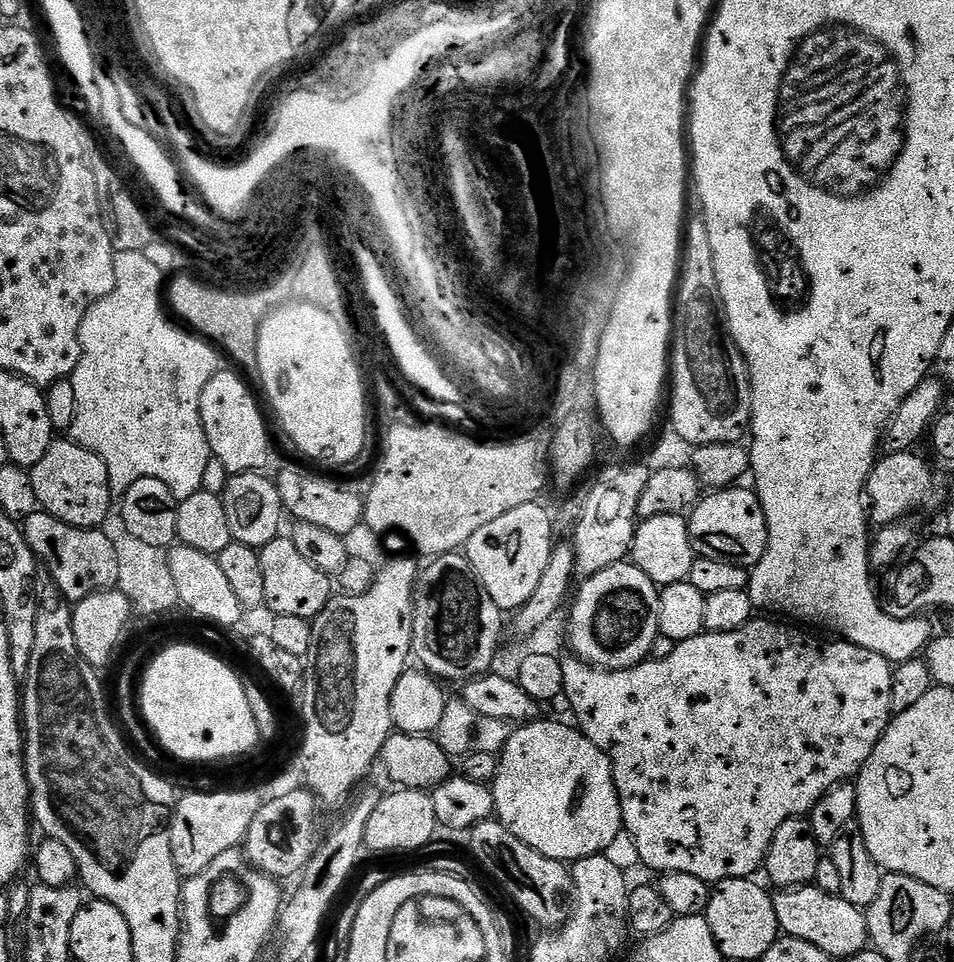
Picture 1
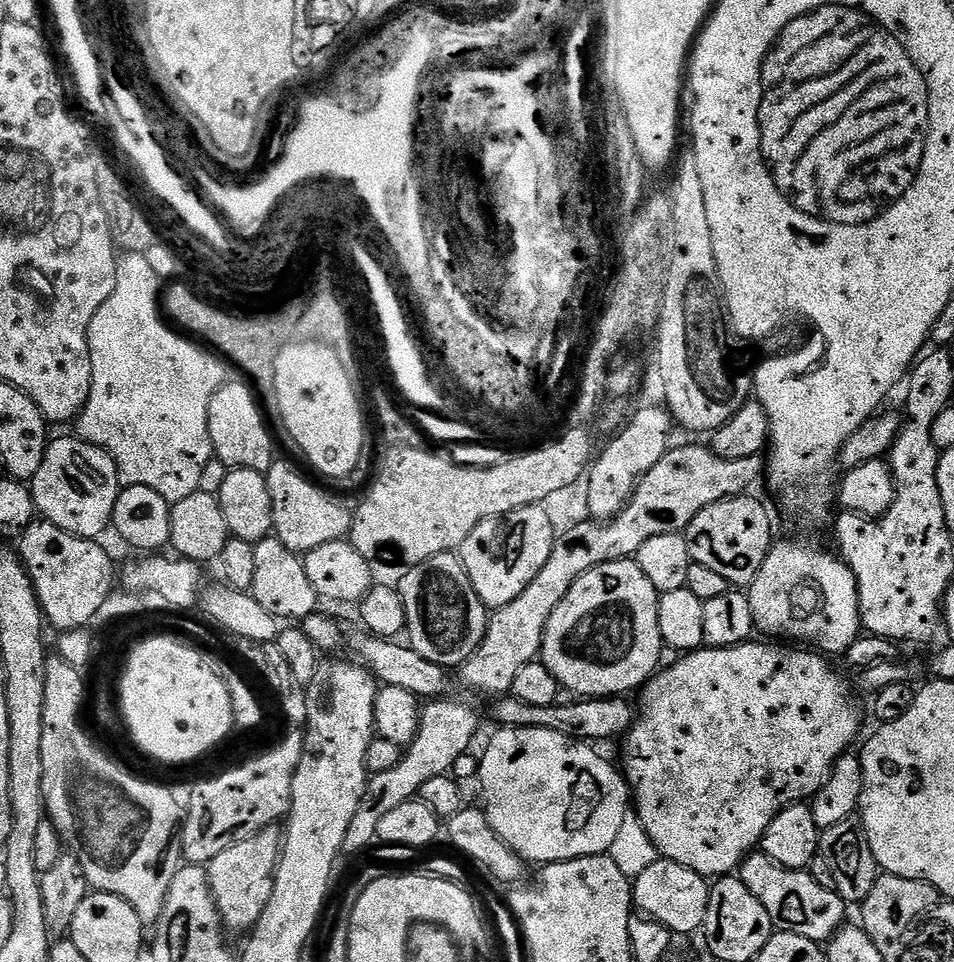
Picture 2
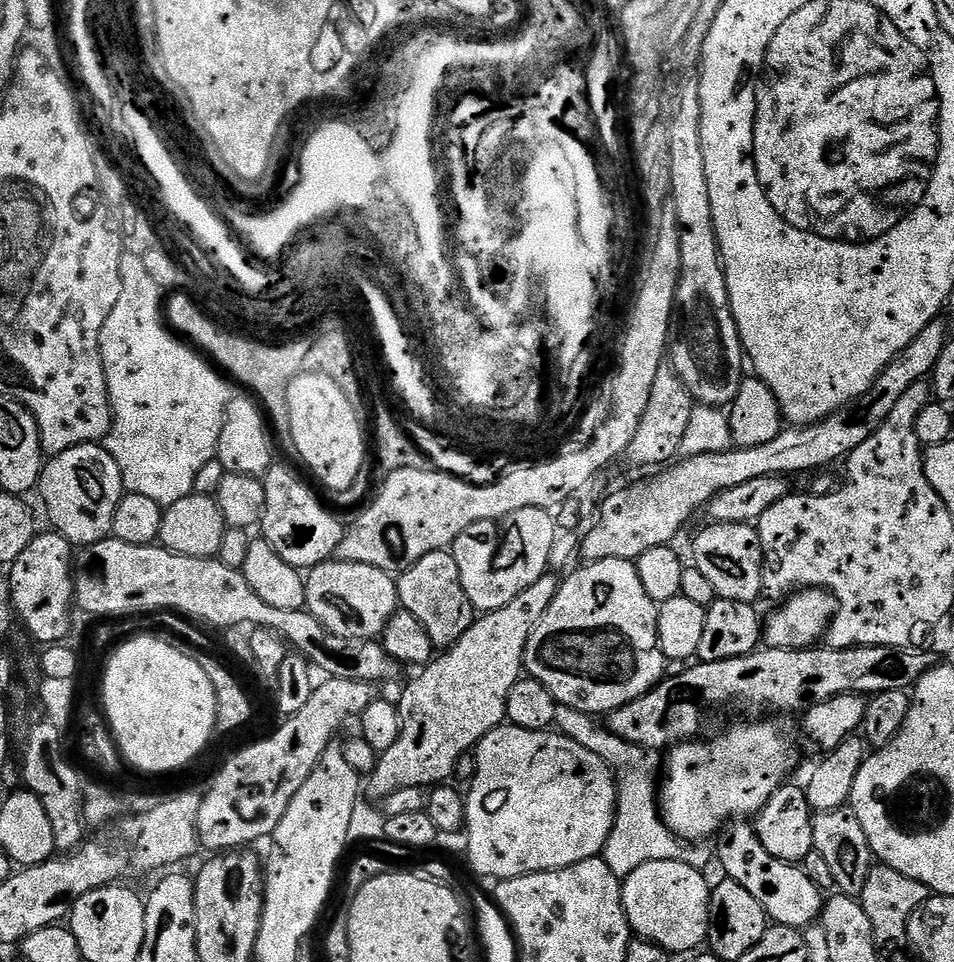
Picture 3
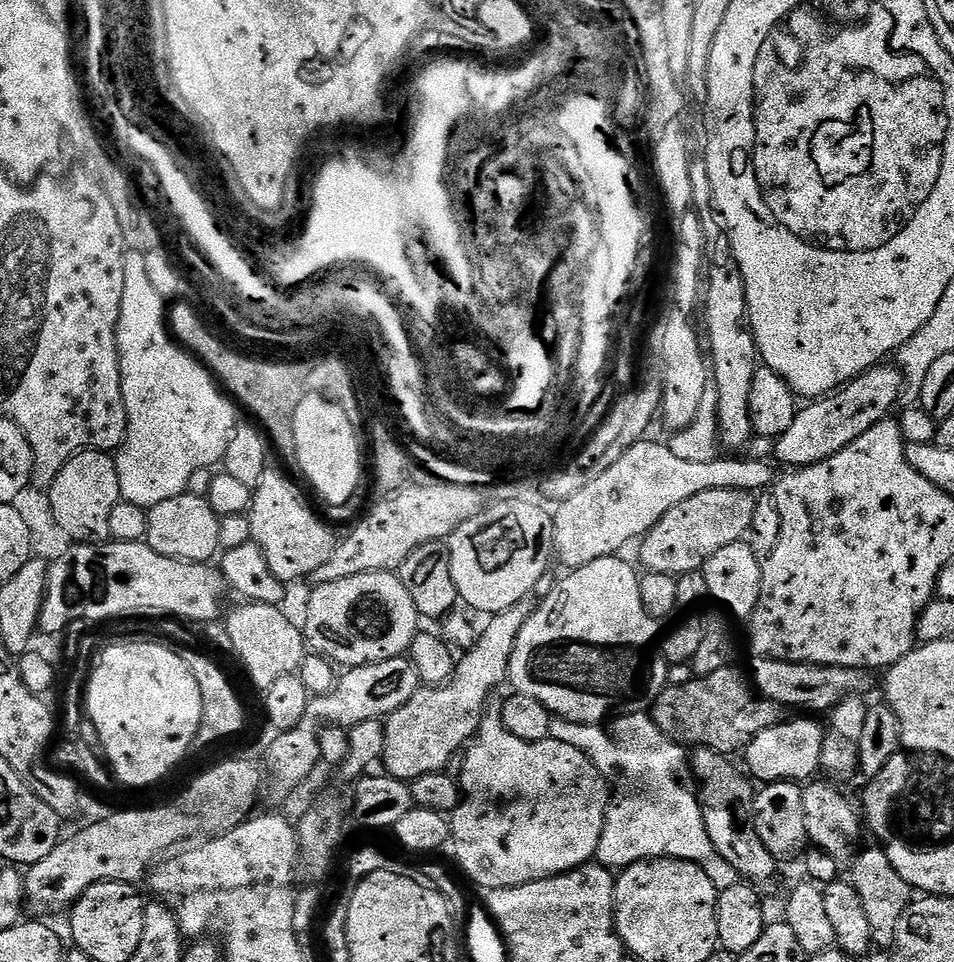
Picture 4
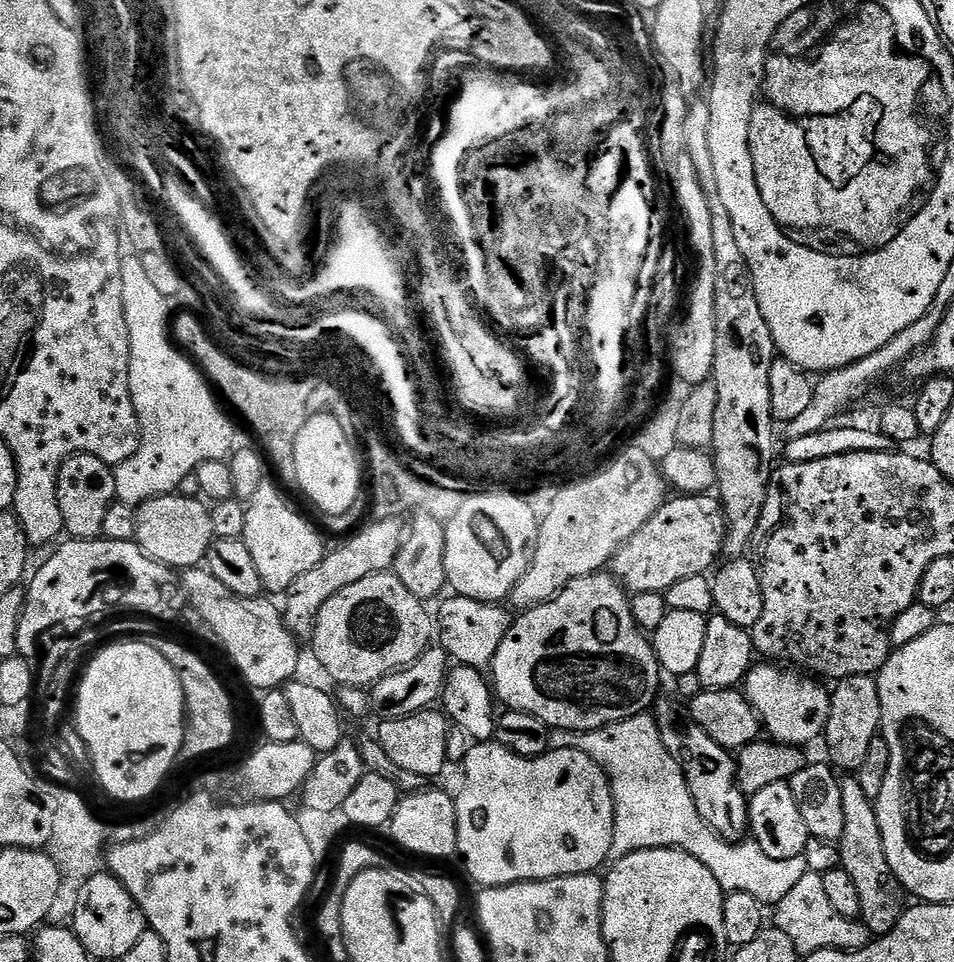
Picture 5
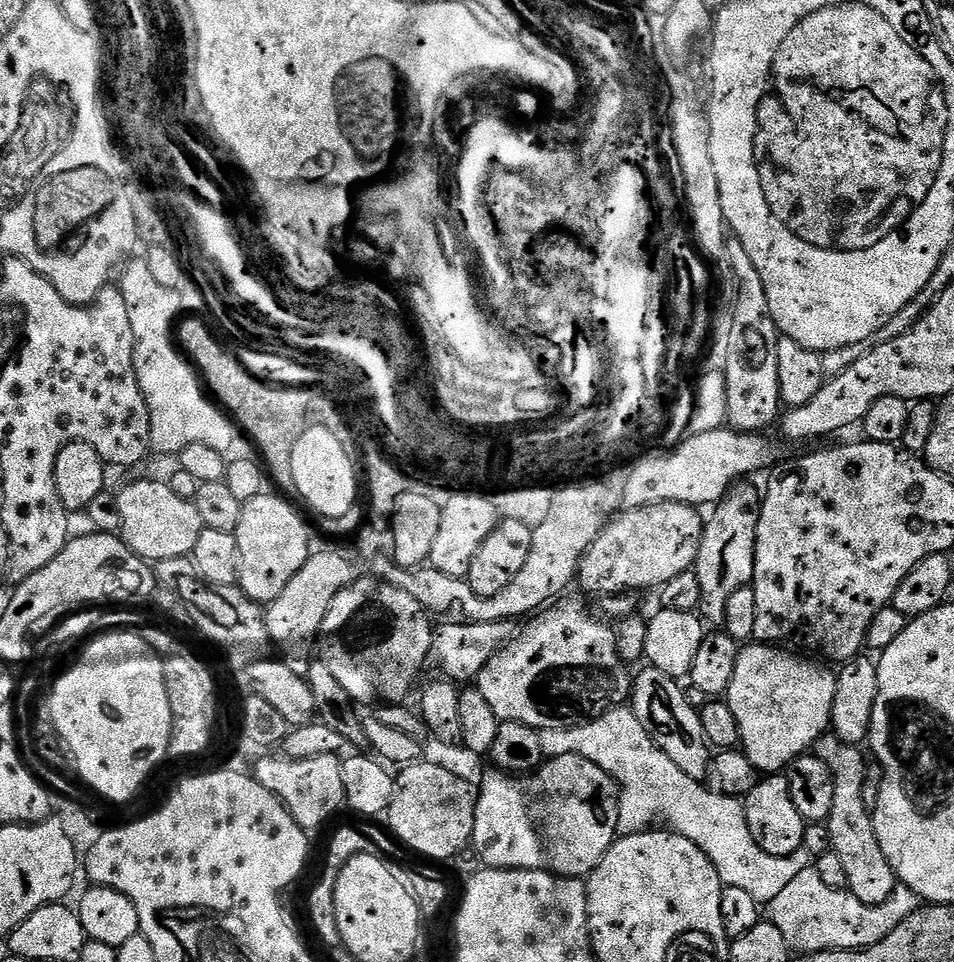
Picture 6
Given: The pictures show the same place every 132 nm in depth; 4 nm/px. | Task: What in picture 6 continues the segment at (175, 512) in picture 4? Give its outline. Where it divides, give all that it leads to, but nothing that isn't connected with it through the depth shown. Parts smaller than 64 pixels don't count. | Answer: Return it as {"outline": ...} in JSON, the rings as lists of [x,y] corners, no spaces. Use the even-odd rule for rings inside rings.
{"outline":[[[142,480],[138,484],[130,484],[114,500],[114,507],[120,516],[120,539],[135,556],[149,562],[191,557],[194,546],[198,546],[198,538],[205,530],[195,503],[178,498],[167,483],[151,484]]]}

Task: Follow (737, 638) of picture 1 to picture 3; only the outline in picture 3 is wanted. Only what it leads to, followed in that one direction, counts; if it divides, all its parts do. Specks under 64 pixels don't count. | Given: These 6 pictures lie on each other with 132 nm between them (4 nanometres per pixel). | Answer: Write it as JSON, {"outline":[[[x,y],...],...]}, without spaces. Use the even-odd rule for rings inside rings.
{"outline":[[[772,718],[761,724],[736,724],[713,740],[693,738],[667,753],[658,803],[664,825],[674,835],[685,842],[707,841],[725,824],[755,817],[774,790],[789,783],[788,775],[796,768],[796,744],[782,725],[768,719]]]}

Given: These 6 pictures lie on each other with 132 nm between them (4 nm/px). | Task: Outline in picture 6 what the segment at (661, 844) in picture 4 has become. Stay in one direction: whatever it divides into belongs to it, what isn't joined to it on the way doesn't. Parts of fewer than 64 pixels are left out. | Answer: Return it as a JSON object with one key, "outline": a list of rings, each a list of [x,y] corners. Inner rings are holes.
{"outline":[[[631,707],[612,708],[609,712],[586,724],[576,724],[573,728],[553,728],[544,737],[545,757],[559,756],[561,752],[576,752],[584,760],[594,762],[607,776],[611,776],[618,785],[620,798],[620,821],[616,827],[620,836],[633,836],[636,832],[647,832],[659,826],[661,829],[675,832],[677,836],[694,842],[710,858],[710,862],[718,870],[720,881],[727,887],[746,890],[750,898],[767,902],[773,900],[789,884],[801,870],[809,867],[810,856],[801,850],[790,856],[771,856],[760,849],[758,841],[750,834],[750,826],[746,822],[744,805],[735,795],[711,792],[703,788],[703,783],[691,780],[660,747],[646,734],[646,726],[638,722]]]}

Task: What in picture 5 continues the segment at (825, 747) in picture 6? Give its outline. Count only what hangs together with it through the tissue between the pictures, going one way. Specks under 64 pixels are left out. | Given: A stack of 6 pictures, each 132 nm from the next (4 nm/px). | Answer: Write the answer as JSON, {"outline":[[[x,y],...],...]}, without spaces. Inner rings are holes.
{"outline":[[[848,776],[841,781],[842,811],[845,813],[845,825],[842,838],[838,842],[840,851],[839,867],[850,874],[855,888],[858,889],[860,916],[873,937],[885,936],[902,918],[906,907],[906,893],[900,880],[890,870],[890,862],[886,858],[886,850],[882,842],[882,830],[878,826],[876,807],[873,801],[866,798],[857,777]]]}

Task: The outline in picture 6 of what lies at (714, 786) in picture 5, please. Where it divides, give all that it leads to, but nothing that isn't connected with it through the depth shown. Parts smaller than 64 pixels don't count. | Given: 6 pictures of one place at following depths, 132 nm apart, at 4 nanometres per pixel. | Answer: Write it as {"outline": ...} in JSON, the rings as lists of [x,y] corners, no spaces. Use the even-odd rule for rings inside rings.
{"outline":[[[651,666],[645,669],[641,676],[635,677],[632,686],[630,707],[633,714],[638,722],[642,722],[642,726],[646,726],[646,734],[652,736],[655,744],[667,754],[670,762],[674,762],[674,766],[678,766],[678,770],[682,770],[691,780],[703,781],[707,772],[709,775],[714,752],[704,736],[698,709],[690,706],[685,689],[680,689],[673,677]]]}

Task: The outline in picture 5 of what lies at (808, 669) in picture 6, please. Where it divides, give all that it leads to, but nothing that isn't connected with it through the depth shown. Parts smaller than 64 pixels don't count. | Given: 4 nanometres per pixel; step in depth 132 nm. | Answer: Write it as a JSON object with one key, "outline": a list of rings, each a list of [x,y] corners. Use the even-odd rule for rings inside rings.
{"outline":[[[770,662],[760,663],[749,669],[742,682],[742,690],[748,703],[760,717],[767,735],[777,743],[799,748],[814,739],[817,741],[823,735],[828,721],[831,700],[829,691],[826,688],[824,690],[818,684],[819,681],[807,675],[782,670],[780,668],[783,667]]]}

